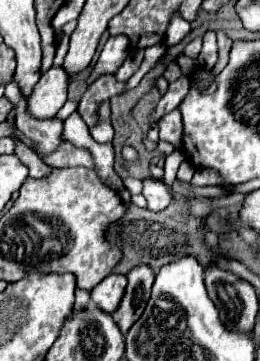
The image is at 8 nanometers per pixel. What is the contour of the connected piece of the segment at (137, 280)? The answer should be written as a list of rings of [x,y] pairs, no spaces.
[[[140,263],[130,269],[124,297],[122,297],[120,305],[116,307],[116,311],[112,313],[112,319],[122,329],[122,333],[126,333],[134,325],[134,321],[140,319],[144,305],[150,297],[152,281],[154,281],[154,273],[152,273],[150,265]]]

